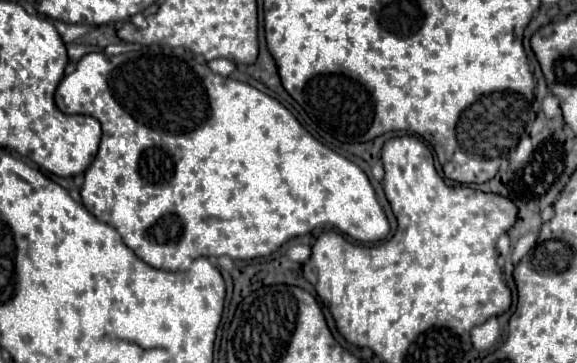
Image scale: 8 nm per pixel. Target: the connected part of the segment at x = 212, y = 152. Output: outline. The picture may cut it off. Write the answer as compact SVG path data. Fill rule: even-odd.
M141 48L139 52L127 52L119 56L107 56L103 52L91 52L85 54L75 70L59 82L55 90L55 104L65 114L89 114L101 122L103 138L99 144L99 152L93 160L93 164L85 170L85 182L81 188L83 206L97 216L101 222L113 226L123 242L149 266L159 270L187 270L189 264L199 256L229 256L233 260L249 260L257 256L267 256L275 252L283 242L287 242L293 236L301 236L307 232L313 232L315 228L337 228L343 234L351 236L359 242L377 242L383 240L389 234L389 222L385 218L383 208L377 202L375 190L369 184L369 178L365 172L349 162L347 158L339 156L331 148L323 146L319 140L315 140L299 122L297 118L275 98L259 92L257 88L219 76L207 68L207 64L201 64L197 60L181 60L177 58L177 50L173 48Z

